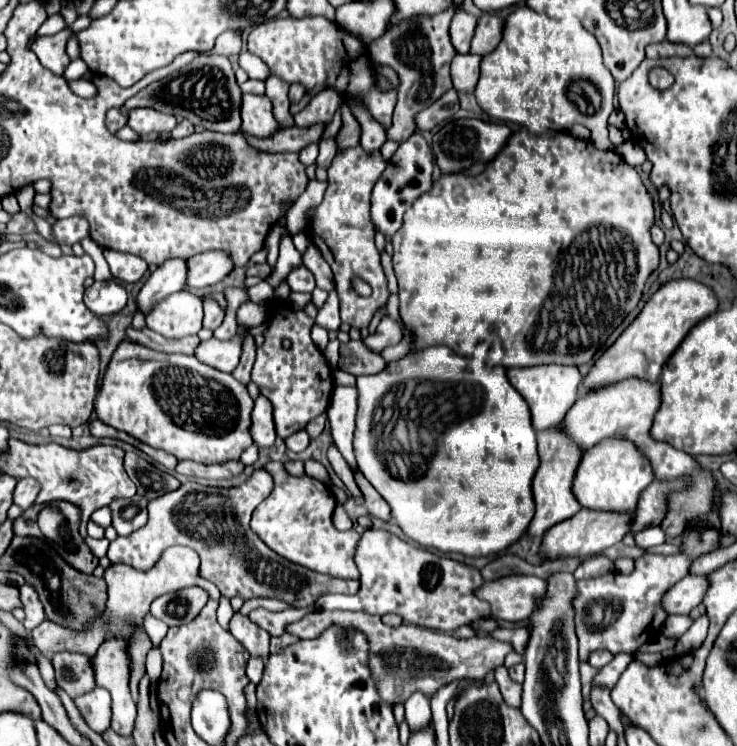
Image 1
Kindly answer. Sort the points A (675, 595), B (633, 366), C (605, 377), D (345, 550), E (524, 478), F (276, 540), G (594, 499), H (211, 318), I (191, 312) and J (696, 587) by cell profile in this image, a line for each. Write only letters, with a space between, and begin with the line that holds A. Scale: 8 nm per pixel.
A J
B C
D F
E
G
H
I

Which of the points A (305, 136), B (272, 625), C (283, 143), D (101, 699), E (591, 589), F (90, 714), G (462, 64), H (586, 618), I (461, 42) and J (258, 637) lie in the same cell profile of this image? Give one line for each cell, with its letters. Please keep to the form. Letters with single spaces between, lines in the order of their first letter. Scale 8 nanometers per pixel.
A C
B
D F
E H
G
I
J

